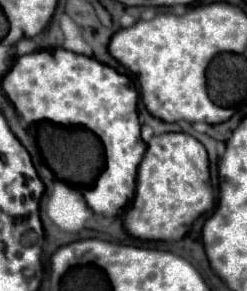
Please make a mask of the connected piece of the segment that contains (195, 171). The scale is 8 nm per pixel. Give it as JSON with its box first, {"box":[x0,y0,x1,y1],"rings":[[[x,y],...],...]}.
{"box":[126,133,214,241],"rings":[[[188,133],[152,137],[138,167],[138,191],[132,207],[126,211],[126,231],[146,241],[178,241],[190,231],[194,221],[212,207],[214,191],[210,185],[206,147]]]}

